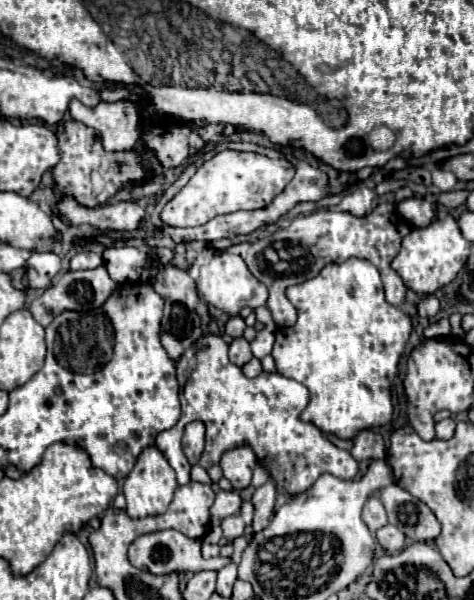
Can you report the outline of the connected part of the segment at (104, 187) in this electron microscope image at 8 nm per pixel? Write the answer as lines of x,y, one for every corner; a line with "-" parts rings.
76,120
60,122
56,128
56,136
62,152
60,164
56,164
56,168
52,170
56,190
60,194
74,196
80,204
88,208
104,204
110,196
114,196
124,186
124,182
128,180
142,182
146,176
150,176
142,170
140,158
134,152
106,152
100,140
96,138
98,136
96,130
90,130

